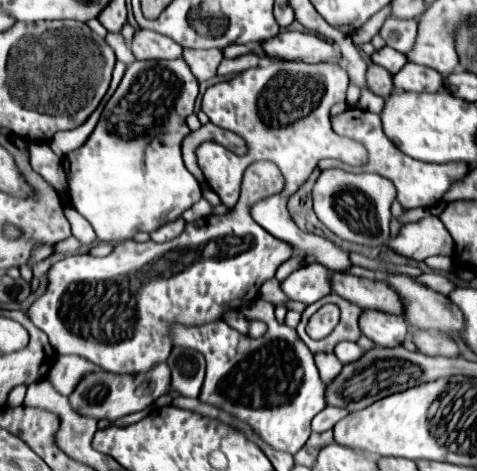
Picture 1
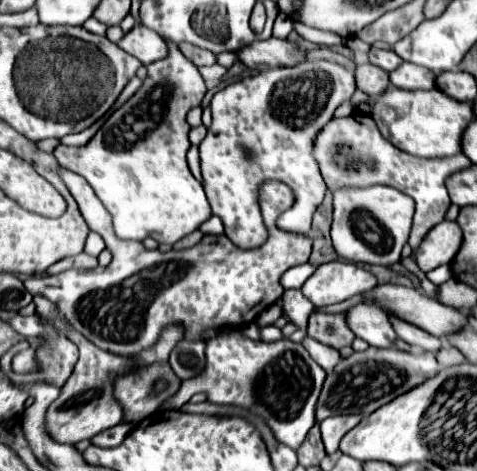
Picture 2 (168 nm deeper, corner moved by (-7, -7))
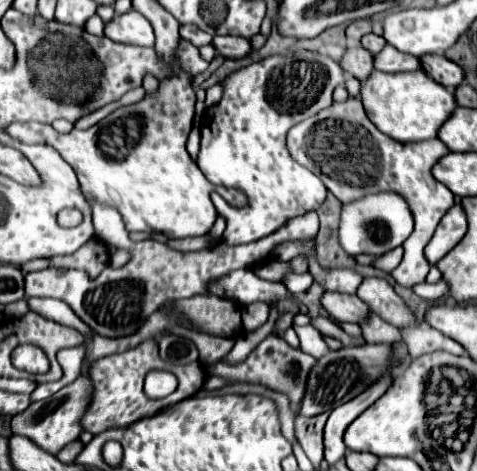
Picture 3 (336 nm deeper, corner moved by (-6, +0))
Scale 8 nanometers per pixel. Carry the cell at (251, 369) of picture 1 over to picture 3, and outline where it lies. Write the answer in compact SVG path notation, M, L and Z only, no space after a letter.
M268 336L264 338L256 350L242 362L242 364L236 364L236 366L228 366L224 362L216 362L212 366L208 366L208 372L214 376L224 376L228 380L234 380L234 382L250 382L250 384L262 384L262 386L268 386L272 390L278 390L278 392L284 392L290 400L292 406L300 406L300 400L304 396L304 388L306 388L306 376L310 372L310 368L316 364L316 358L312 358L310 354L302 352L302 350L296 350L292 348L290 344L286 344L284 338L280 336Z

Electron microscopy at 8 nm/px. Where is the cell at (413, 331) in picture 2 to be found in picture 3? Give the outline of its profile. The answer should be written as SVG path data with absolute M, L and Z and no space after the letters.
M364 278L358 288L358 298L362 298L372 312L376 312L380 318L394 324L396 328L416 324L414 314L406 308L404 300L384 278Z

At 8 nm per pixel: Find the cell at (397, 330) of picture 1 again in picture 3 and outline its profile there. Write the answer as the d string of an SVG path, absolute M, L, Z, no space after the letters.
M324 292L320 302L322 302L324 310L340 322L360 324L368 318L368 312L370 312L370 308L358 296L350 296L350 294Z

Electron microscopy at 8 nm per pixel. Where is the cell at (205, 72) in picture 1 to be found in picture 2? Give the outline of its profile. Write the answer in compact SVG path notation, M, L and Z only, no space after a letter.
M181 43L179 45L181 53L195 65L195 67L207 67L207 65L215 65L217 63L217 57L207 51L207 49L199 49L199 47L193 47L189 43Z

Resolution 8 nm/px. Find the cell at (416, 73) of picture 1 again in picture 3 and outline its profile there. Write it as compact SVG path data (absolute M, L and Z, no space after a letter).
M386 44L378 56L374 56L374 68L382 72L408 72L408 70L420 70L420 62L412 54L398 52L394 46Z

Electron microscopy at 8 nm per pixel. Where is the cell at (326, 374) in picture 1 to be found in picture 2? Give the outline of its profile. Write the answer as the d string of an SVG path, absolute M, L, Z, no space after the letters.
M309 337L303 339L303 345L307 347L307 351L311 353L311 357L325 369L325 371L333 371L337 367L337 363L343 359L341 353L337 349L331 349L327 345L321 345L319 341L313 341Z

